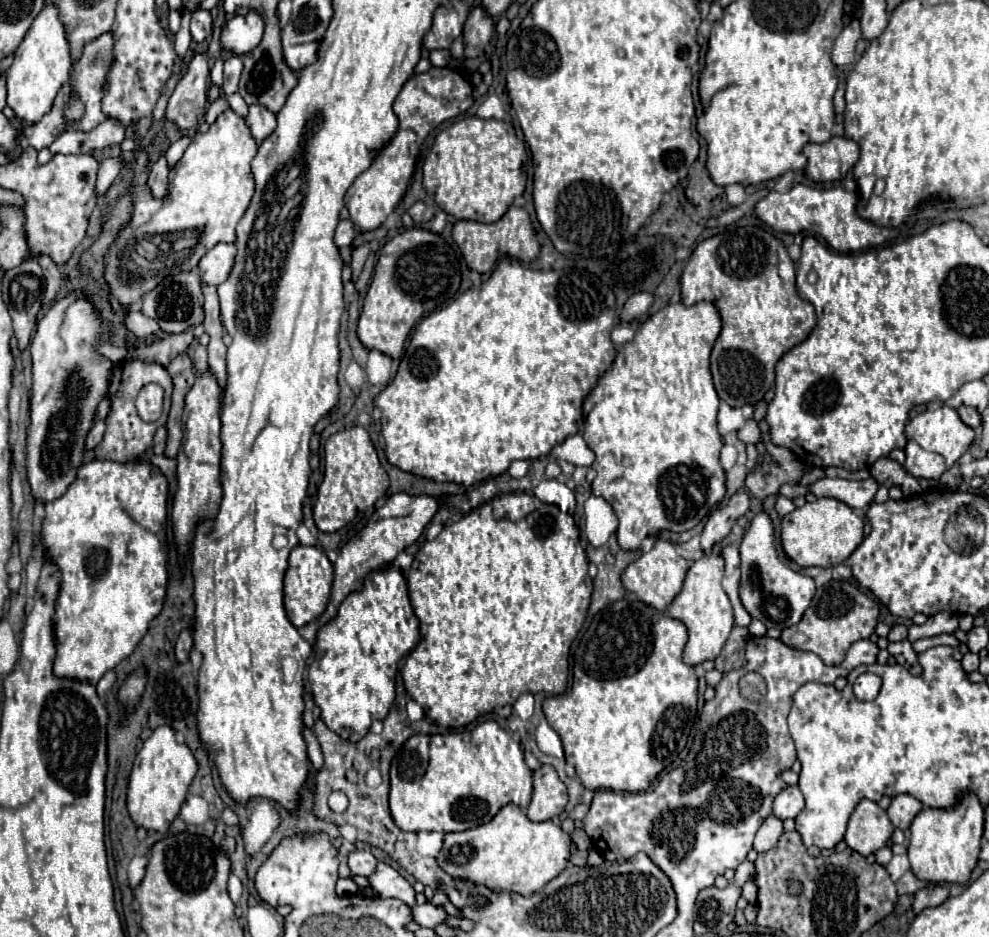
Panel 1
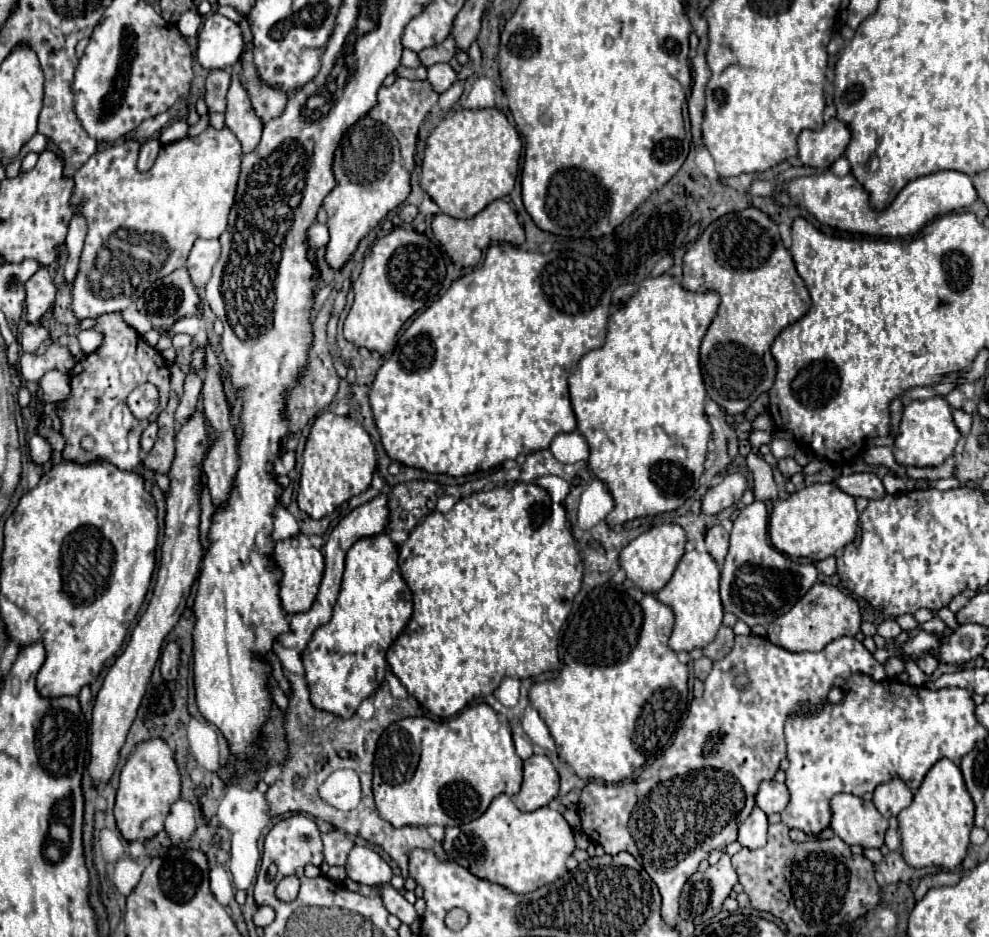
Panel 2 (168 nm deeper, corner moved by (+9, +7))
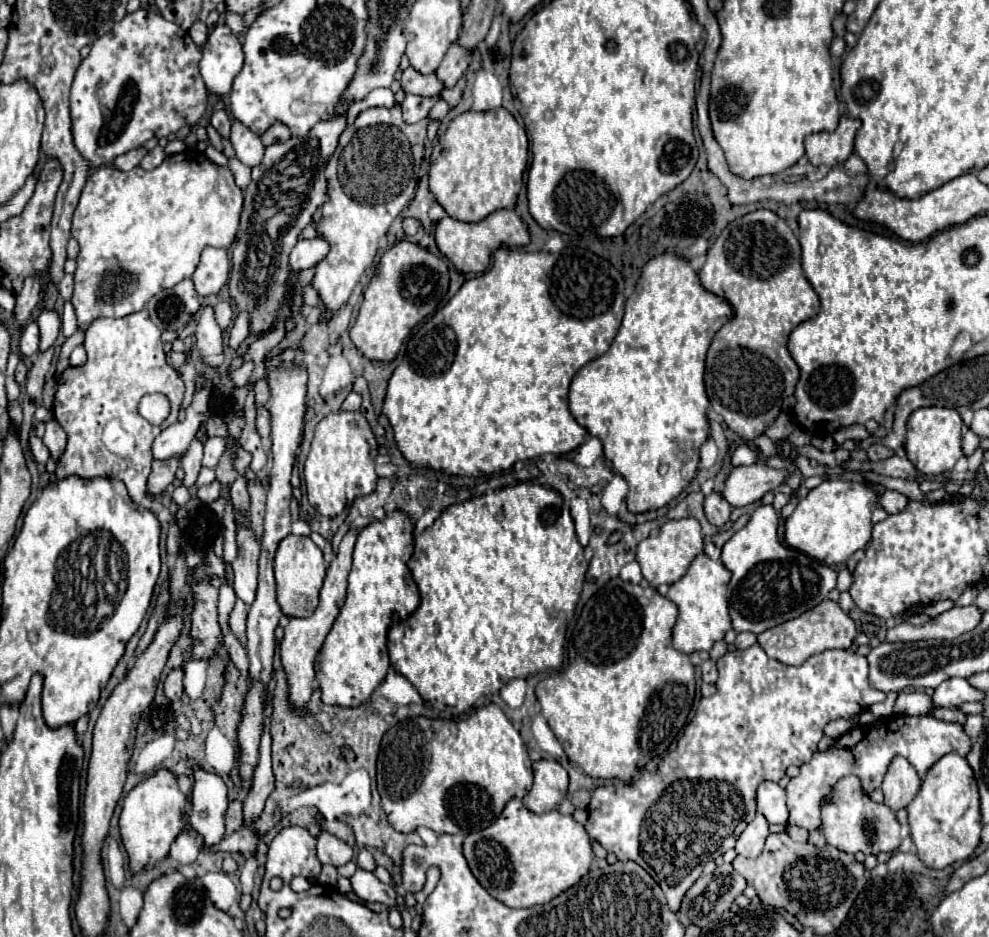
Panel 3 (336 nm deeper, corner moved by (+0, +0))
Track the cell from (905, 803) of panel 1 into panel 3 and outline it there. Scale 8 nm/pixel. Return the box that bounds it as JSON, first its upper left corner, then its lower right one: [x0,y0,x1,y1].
[883,755,921,811]

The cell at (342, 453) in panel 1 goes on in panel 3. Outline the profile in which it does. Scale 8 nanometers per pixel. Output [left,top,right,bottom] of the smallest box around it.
[305,411,377,517]

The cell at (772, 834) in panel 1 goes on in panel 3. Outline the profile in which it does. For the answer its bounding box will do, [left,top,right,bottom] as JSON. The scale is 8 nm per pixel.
[735,815,769,857]

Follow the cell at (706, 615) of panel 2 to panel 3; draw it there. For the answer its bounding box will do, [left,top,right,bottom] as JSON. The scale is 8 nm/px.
[667,553,731,653]

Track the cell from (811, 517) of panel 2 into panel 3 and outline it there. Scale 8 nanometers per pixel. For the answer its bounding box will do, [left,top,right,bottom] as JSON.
[785,479,879,565]

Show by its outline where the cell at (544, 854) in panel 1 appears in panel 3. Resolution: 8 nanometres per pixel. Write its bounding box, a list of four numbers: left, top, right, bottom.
[463,799,595,907]

